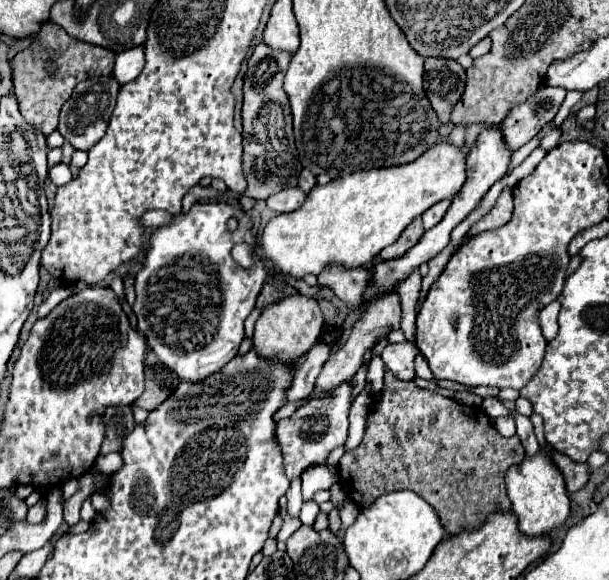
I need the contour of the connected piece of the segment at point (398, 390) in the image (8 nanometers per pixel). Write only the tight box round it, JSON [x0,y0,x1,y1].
[339,370,525,534]

